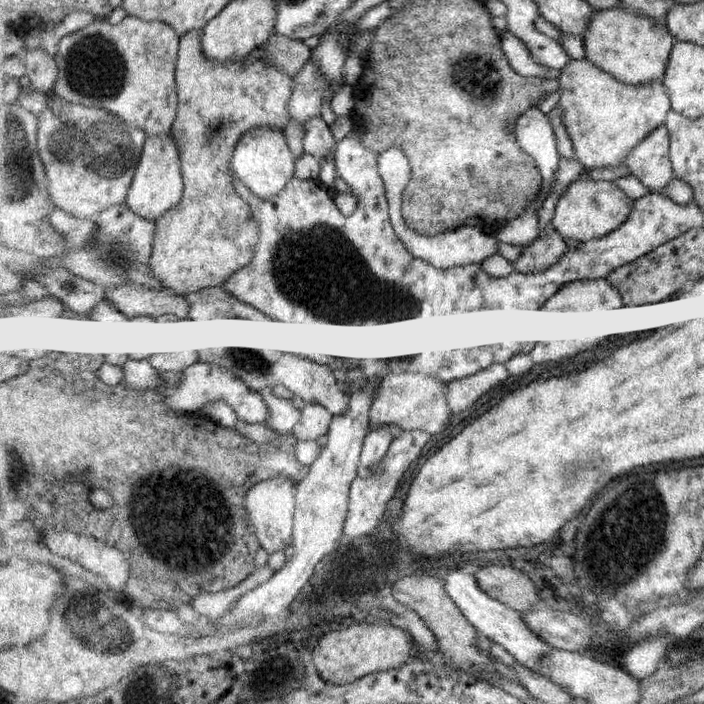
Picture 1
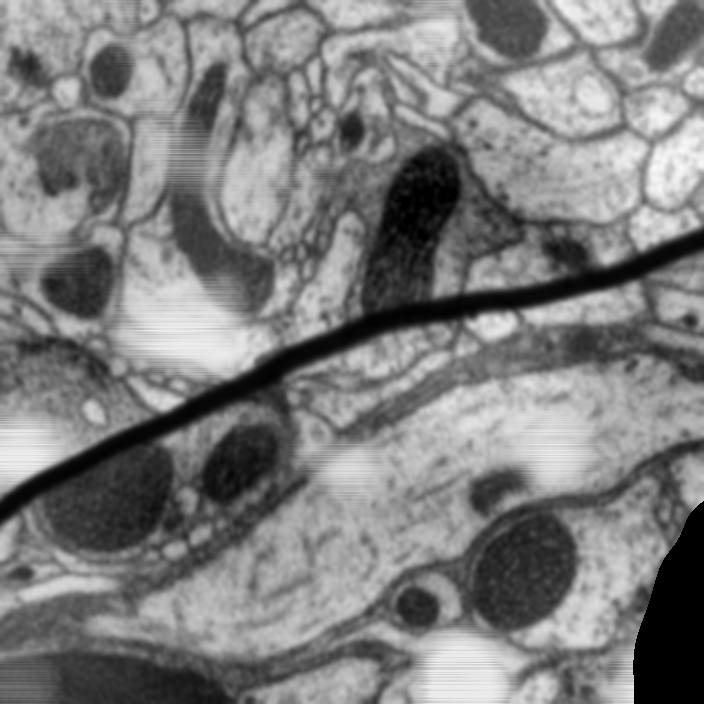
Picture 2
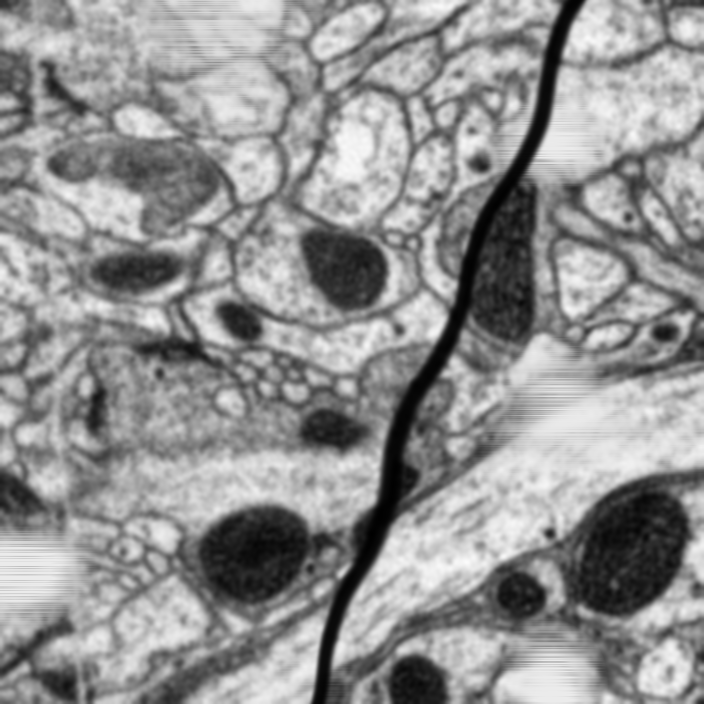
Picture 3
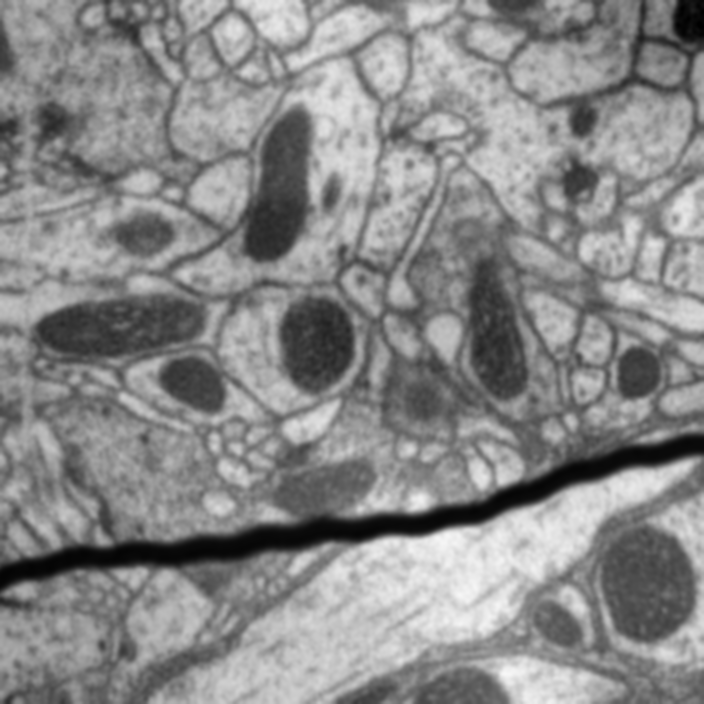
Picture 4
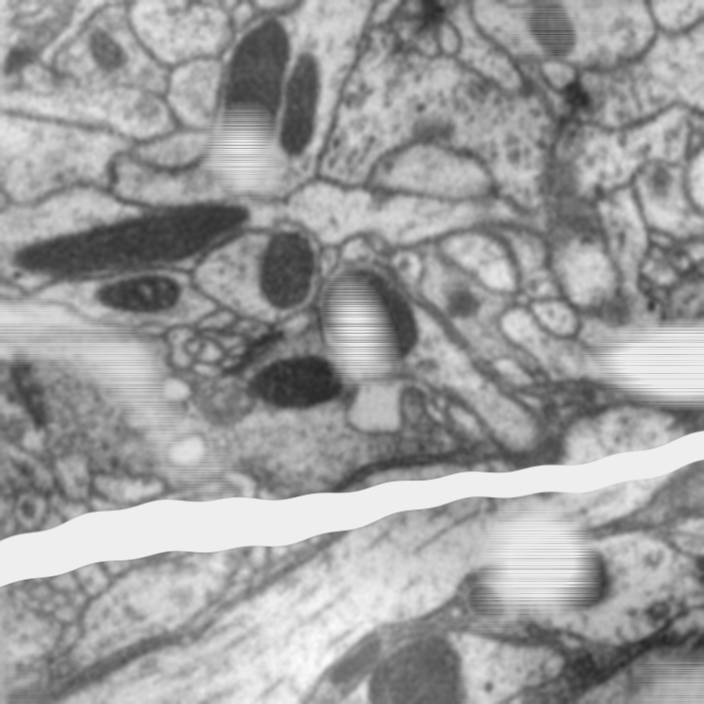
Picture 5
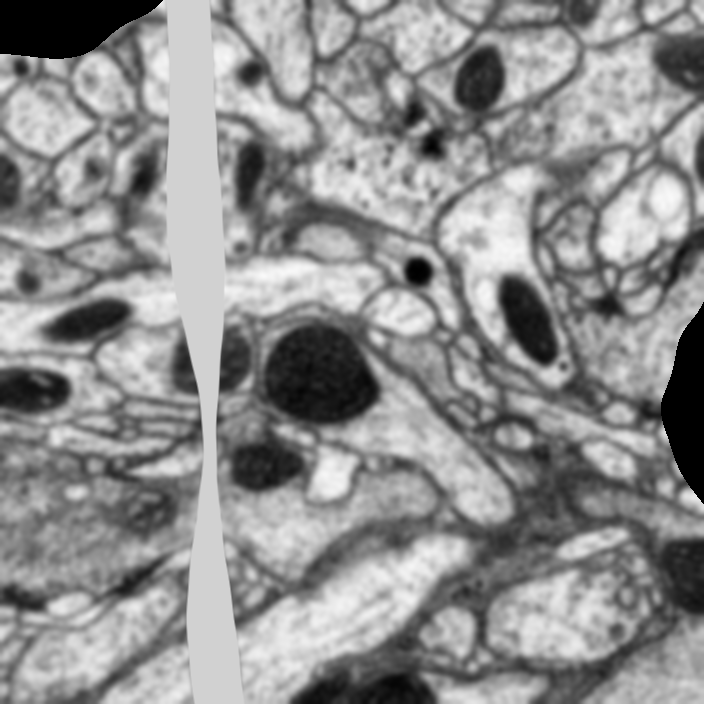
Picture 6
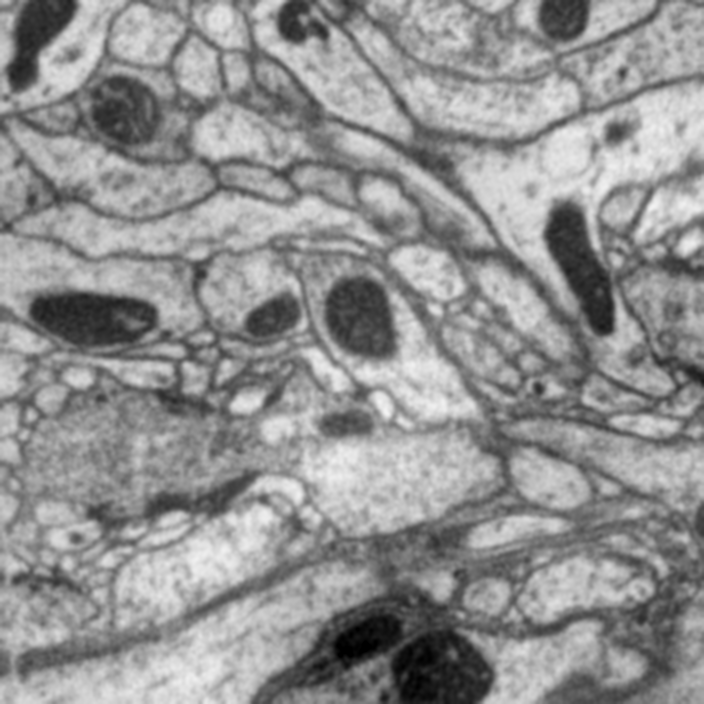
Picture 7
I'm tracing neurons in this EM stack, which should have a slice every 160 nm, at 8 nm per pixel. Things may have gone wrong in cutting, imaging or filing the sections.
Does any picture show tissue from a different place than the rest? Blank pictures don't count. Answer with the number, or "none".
none

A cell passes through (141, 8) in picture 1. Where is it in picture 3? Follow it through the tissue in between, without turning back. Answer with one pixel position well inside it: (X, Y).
(344, 32)

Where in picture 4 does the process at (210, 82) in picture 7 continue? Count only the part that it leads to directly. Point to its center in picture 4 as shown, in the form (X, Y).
(224, 192)

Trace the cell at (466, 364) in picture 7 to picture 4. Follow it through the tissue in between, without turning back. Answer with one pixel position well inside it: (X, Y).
(504, 357)

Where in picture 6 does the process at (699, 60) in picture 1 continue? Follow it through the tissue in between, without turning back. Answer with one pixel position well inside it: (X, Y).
(603, 4)

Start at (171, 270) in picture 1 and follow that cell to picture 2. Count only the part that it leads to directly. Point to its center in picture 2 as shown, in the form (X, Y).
(184, 278)

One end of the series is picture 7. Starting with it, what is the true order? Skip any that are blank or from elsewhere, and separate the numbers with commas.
7, 6, 5, 4, 3, 2, 1

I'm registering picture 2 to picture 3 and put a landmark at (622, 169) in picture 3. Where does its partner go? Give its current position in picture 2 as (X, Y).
(539, 211)

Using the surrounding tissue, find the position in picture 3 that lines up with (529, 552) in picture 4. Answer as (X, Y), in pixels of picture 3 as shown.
(509, 535)

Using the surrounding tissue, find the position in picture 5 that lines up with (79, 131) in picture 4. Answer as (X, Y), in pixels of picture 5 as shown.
(51, 27)

